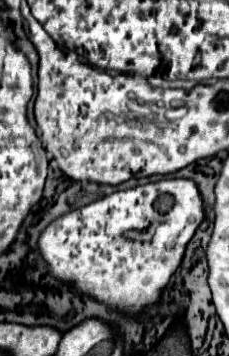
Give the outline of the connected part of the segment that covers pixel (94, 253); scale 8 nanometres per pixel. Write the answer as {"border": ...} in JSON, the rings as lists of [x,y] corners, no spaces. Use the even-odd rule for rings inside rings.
{"border":[[[164,178],[158,182],[140,184],[130,190],[120,190],[92,204],[72,210],[56,218],[40,234],[40,254],[48,262],[50,274],[76,288],[80,294],[90,294],[114,308],[138,312],[150,302],[158,302],[162,288],[180,266],[184,248],[204,220],[204,204],[198,184],[190,178]]]}

